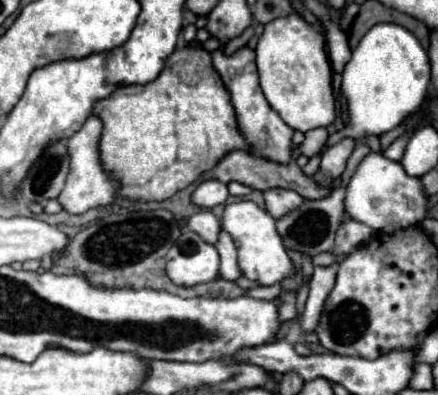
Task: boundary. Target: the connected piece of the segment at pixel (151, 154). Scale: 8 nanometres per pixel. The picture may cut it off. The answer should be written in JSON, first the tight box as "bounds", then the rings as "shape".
{"bounds":[91,46,247,202],"shape":[[[185,46],[175,50],[167,58],[167,64],[157,80],[143,86],[119,86],[107,98],[95,102],[91,114],[99,116],[103,122],[99,138],[101,166],[109,178],[121,184],[117,196],[127,196],[135,202],[167,200],[175,192],[195,182],[205,170],[211,170],[227,152],[247,148],[245,138],[235,124],[235,110],[231,106],[229,92],[221,84],[221,78],[211,64],[211,54],[201,46]]]}

